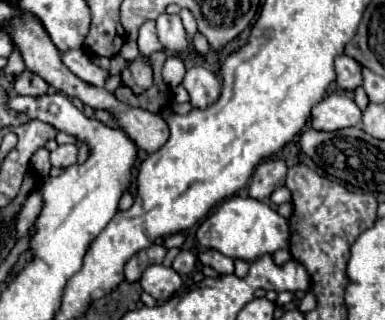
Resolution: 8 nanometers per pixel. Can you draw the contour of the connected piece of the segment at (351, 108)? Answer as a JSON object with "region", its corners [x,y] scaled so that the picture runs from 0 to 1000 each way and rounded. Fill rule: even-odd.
{"region":[[[852,294],[831,325],[810,338],[810,400],[816,406],[888,406],[930,394],[940,381],[940,344],[914,306],[894,294]]]}

